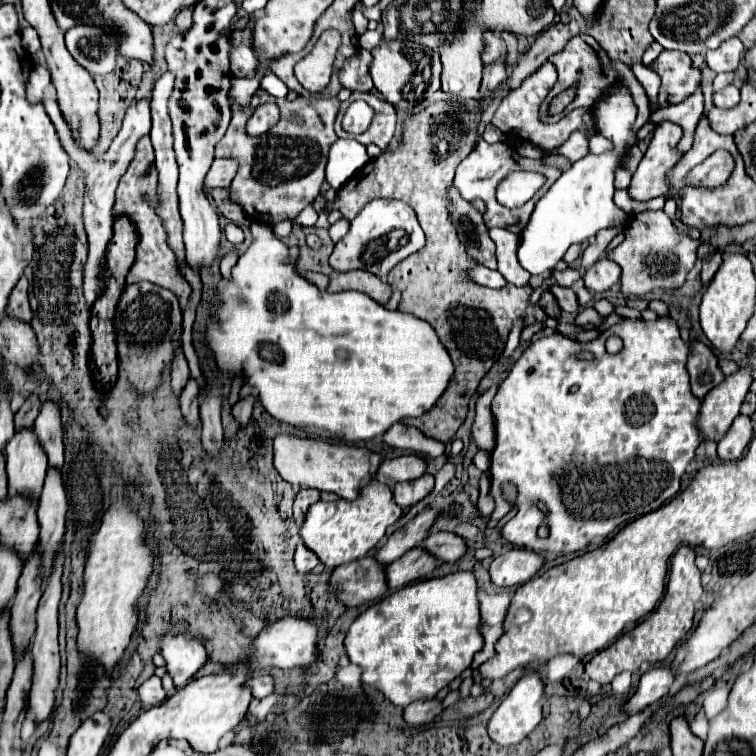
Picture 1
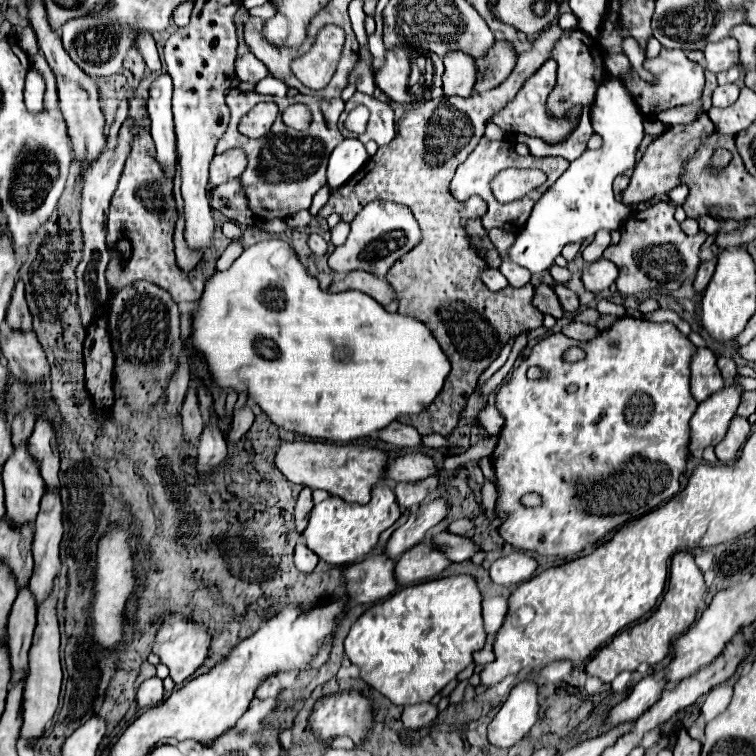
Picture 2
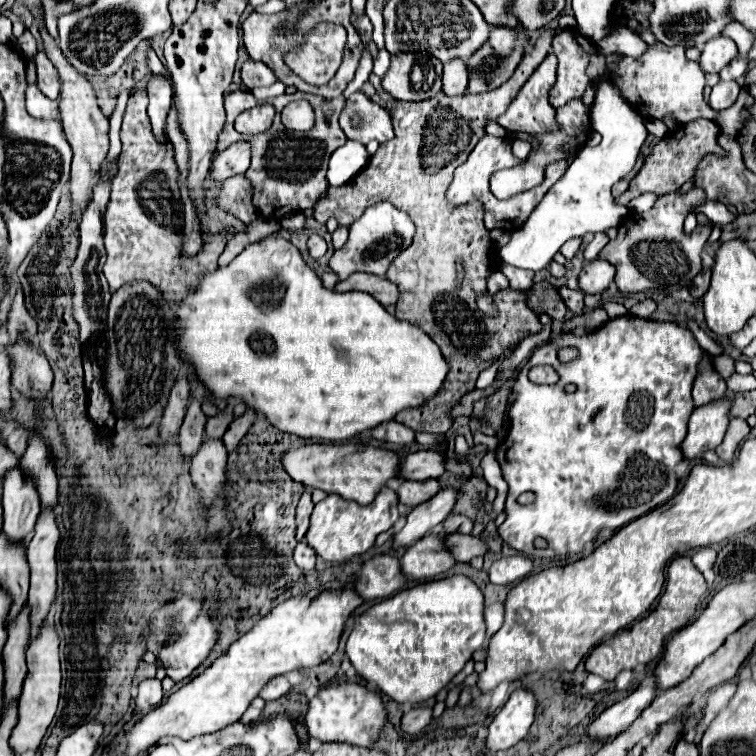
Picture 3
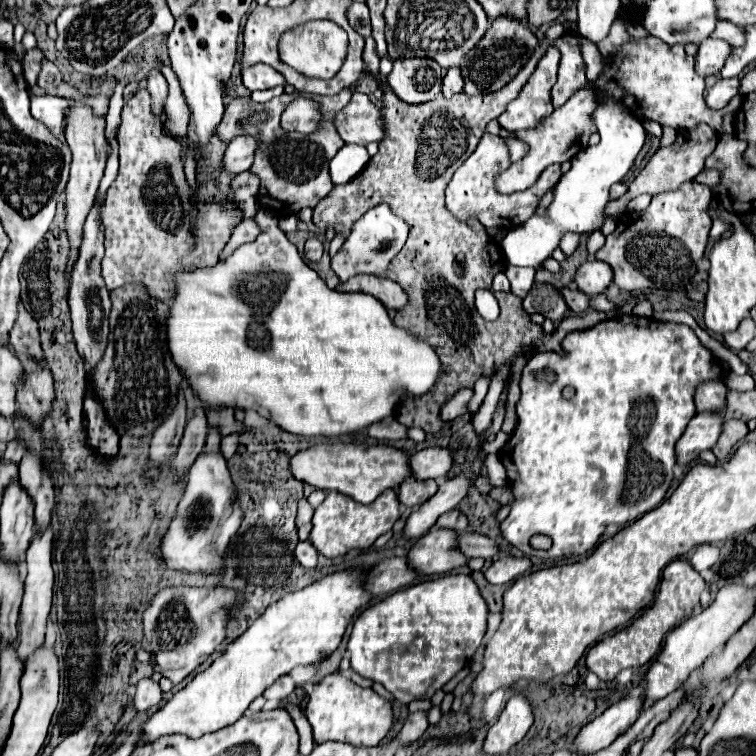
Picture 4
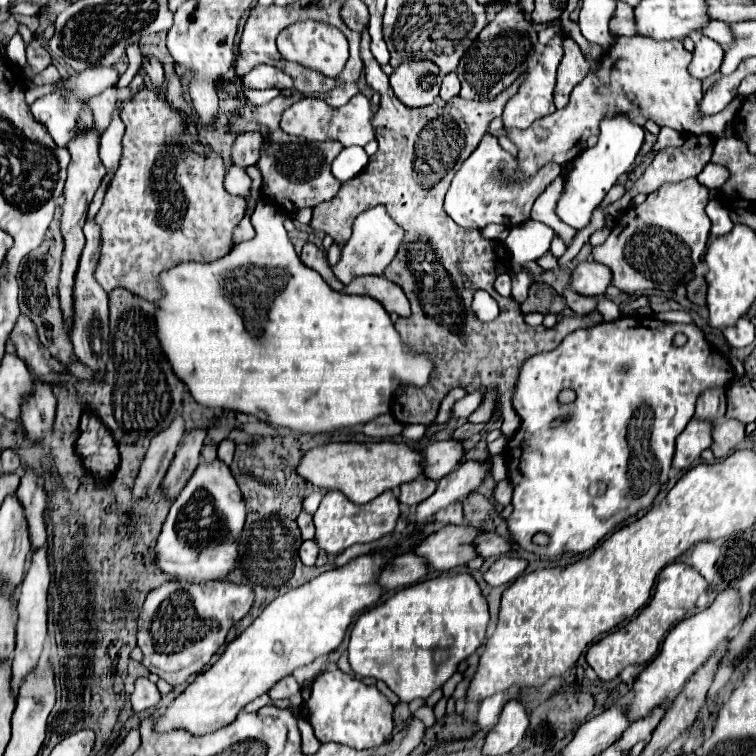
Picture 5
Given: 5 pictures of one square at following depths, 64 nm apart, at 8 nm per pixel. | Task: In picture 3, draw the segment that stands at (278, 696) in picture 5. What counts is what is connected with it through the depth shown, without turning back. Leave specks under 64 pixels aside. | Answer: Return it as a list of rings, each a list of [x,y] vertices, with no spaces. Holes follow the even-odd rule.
[[[278,676],[278,678],[270,680],[270,682],[262,688],[260,698],[264,698],[266,702],[272,702],[272,700],[278,700],[278,698],[286,696],[286,694],[290,692],[290,688],[292,688],[292,684],[290,684],[284,676]]]

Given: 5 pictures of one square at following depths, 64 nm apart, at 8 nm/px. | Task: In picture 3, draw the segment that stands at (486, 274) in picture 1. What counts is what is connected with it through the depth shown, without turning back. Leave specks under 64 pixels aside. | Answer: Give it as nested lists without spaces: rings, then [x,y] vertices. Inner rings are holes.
[[[494,272],[490,278],[488,278],[488,292],[490,294],[496,294],[500,290],[506,290],[508,288],[508,278],[502,274],[502,272]]]

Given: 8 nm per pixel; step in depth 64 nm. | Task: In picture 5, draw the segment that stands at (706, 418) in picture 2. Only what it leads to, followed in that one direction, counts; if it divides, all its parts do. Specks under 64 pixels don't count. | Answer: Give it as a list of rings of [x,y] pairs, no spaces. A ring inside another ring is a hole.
[[[690,422],[686,430],[676,440],[676,454],[672,460],[672,468],[684,470],[700,458],[700,452],[710,448],[712,444],[712,428],[708,422]]]

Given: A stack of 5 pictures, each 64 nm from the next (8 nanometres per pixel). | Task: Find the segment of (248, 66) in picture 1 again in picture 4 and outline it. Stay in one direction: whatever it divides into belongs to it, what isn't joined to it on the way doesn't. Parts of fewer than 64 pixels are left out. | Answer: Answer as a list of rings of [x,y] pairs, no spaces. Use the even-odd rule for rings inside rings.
[[[254,64],[250,68],[244,68],[242,82],[248,90],[266,90],[274,86],[286,86],[286,78],[266,64]]]

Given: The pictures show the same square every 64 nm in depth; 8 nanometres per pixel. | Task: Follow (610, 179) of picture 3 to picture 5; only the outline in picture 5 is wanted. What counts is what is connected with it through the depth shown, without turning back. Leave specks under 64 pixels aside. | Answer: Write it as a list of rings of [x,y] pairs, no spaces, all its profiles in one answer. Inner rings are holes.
[[[612,118],[602,120],[600,136],[594,148],[584,150],[574,162],[572,170],[566,174],[564,192],[556,204],[556,214],[572,228],[586,228],[590,224],[594,208],[602,202],[606,192],[614,186],[616,178],[630,170],[640,146],[644,142],[644,128],[632,124],[626,118]],[[528,220],[522,226],[512,228],[504,244],[512,254],[514,266],[524,266],[526,262],[542,258],[550,250],[552,238],[554,230],[550,230],[546,224]]]

